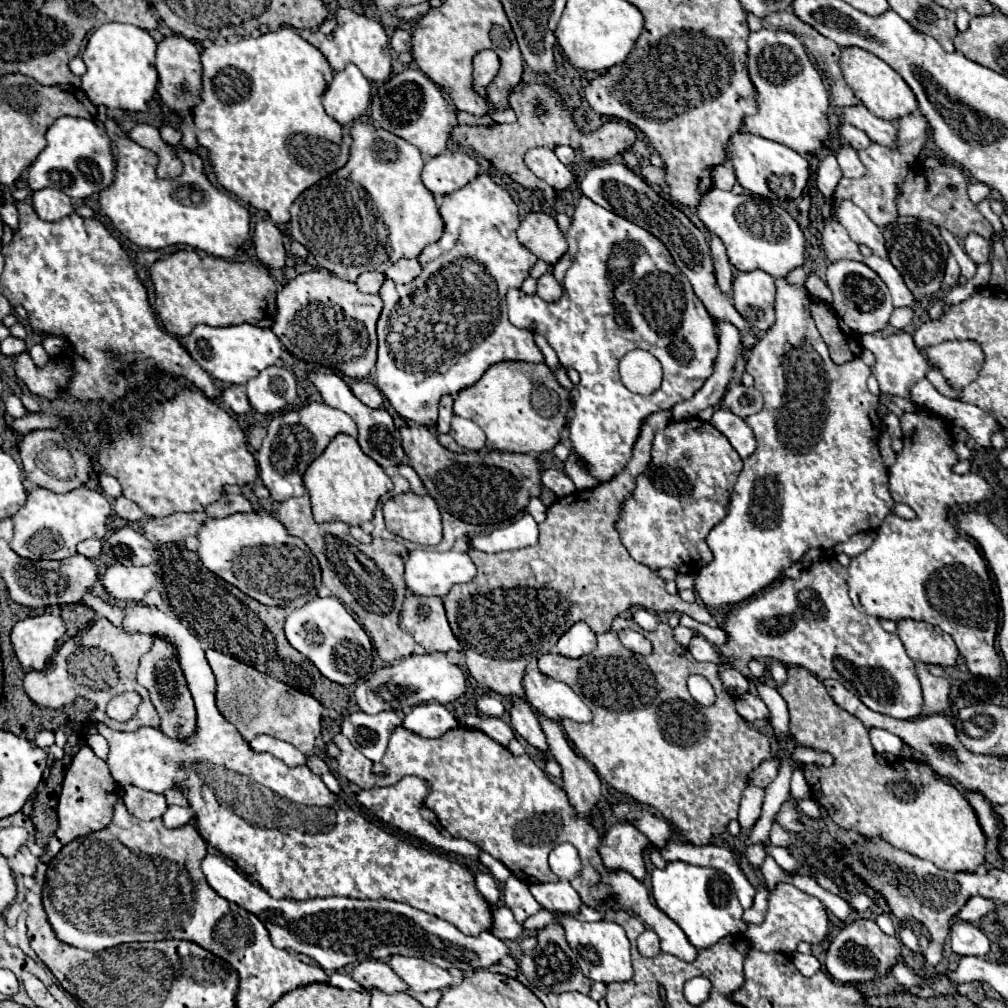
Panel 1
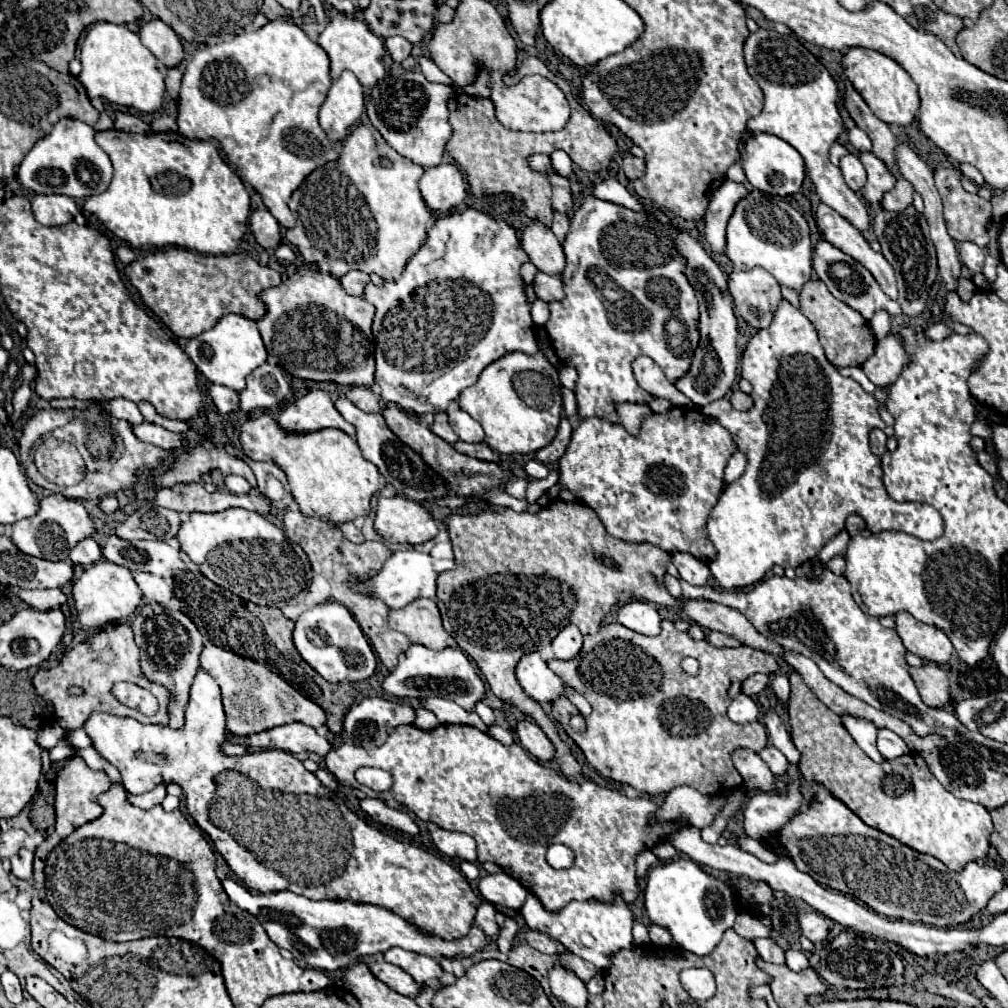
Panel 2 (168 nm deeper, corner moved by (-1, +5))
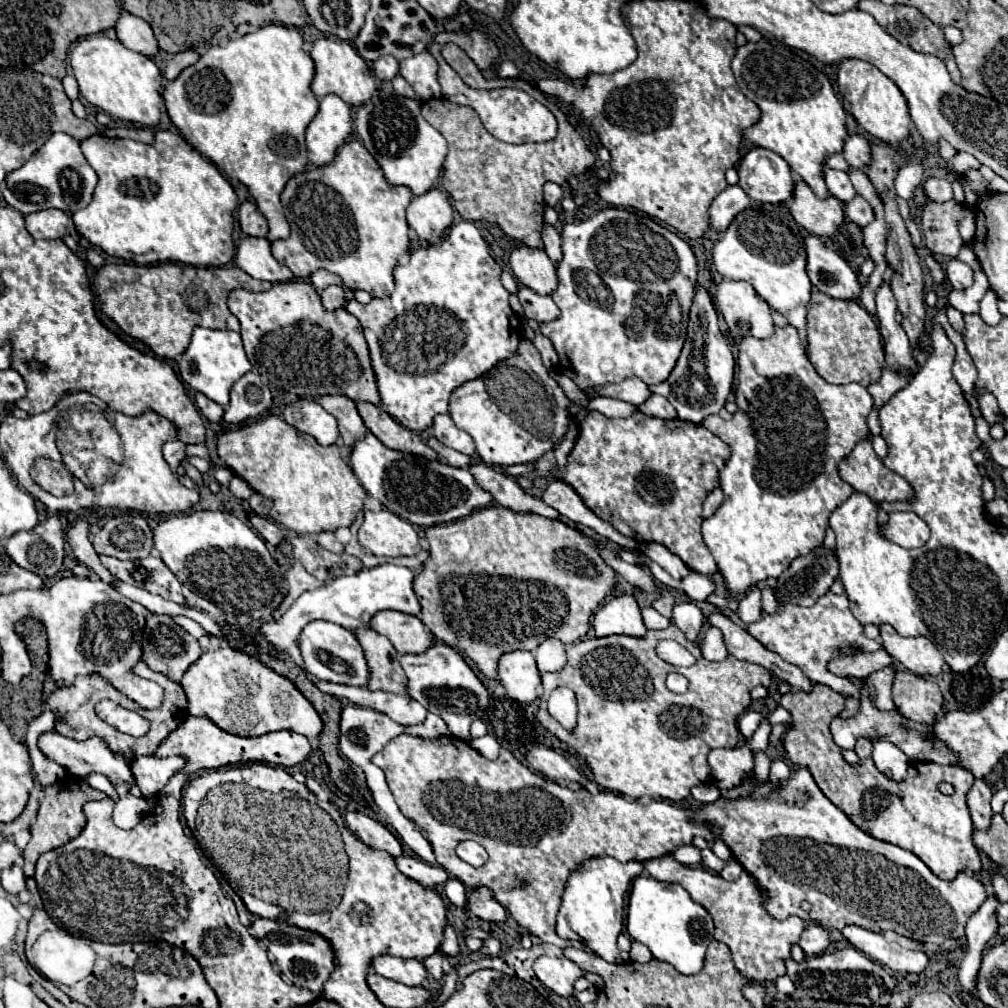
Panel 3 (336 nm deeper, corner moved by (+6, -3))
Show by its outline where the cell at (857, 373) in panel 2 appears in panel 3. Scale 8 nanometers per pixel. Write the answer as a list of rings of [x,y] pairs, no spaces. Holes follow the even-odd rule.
[[[748,207],[738,213],[730,227],[720,235],[712,251],[716,271],[726,279],[748,281],[756,293],[768,301],[768,305],[780,311],[790,325],[800,333],[804,348],[807,348],[806,309],[810,303],[810,279],[806,275],[806,251],[798,231],[788,225],[778,213],[768,209]]]

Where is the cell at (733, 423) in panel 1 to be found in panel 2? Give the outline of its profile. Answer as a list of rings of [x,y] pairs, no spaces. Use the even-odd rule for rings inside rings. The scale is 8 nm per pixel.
[[[733,453],[733,457],[729,459],[727,467],[725,467],[725,475],[723,475],[723,485],[733,483],[735,479],[739,479],[745,471],[745,455],[741,453]]]

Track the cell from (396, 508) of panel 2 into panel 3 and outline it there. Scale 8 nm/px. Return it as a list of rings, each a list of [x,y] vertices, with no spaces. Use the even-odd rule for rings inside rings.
[[[382,507],[378,513],[364,513],[364,523],[358,531],[358,541],[374,555],[384,557],[418,555],[422,549],[414,525],[386,507]]]

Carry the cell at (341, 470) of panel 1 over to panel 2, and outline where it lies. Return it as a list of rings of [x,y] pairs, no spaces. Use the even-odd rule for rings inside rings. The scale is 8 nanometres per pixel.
[[[261,415],[241,425],[239,441],[251,459],[273,463],[287,475],[291,495],[307,517],[333,523],[353,521],[369,513],[371,497],[383,489],[377,467],[361,455],[357,441],[343,431],[319,429],[313,433],[293,433],[285,431],[271,415]]]

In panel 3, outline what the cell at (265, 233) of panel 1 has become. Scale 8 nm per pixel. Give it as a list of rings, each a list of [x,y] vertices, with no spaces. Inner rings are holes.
[[[244,201],[238,207],[238,221],[240,221],[242,231],[250,237],[266,237],[266,233],[268,233],[268,223],[266,223],[264,215],[250,201]]]

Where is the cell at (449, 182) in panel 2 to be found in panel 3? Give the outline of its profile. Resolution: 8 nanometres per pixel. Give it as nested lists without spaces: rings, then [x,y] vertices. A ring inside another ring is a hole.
[[[436,187],[426,191],[426,195],[412,197],[406,209],[406,219],[420,241],[436,243],[454,221],[450,197]]]

